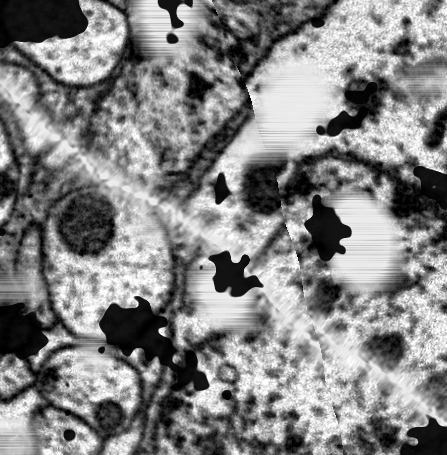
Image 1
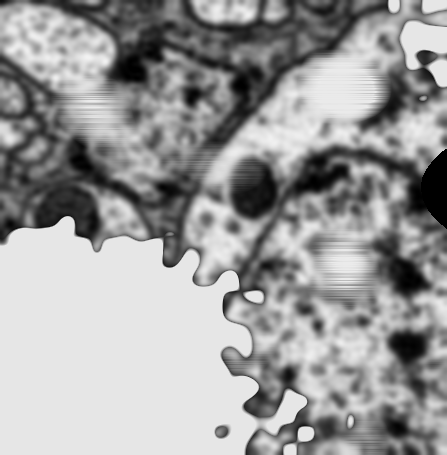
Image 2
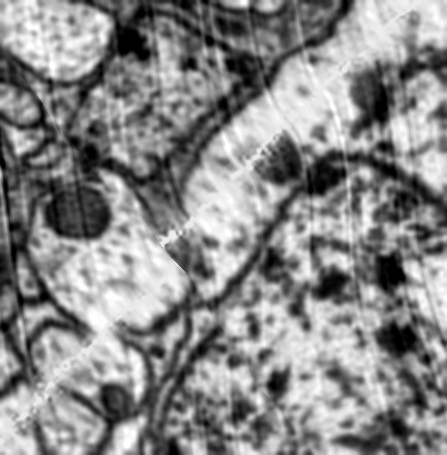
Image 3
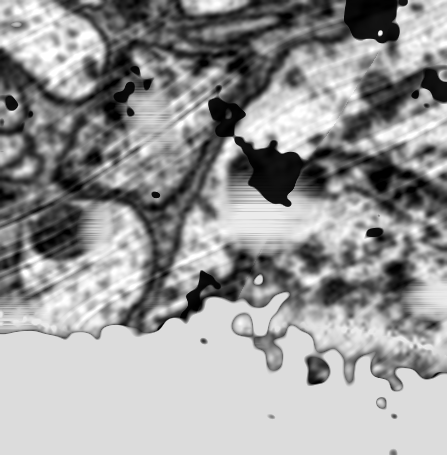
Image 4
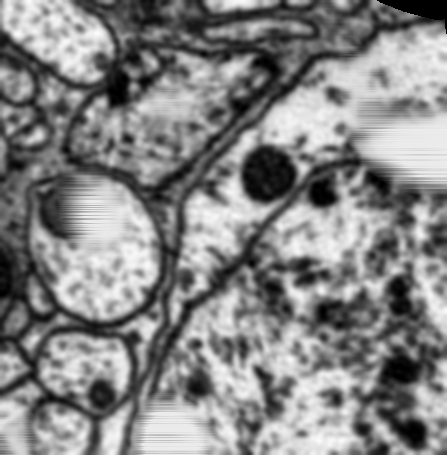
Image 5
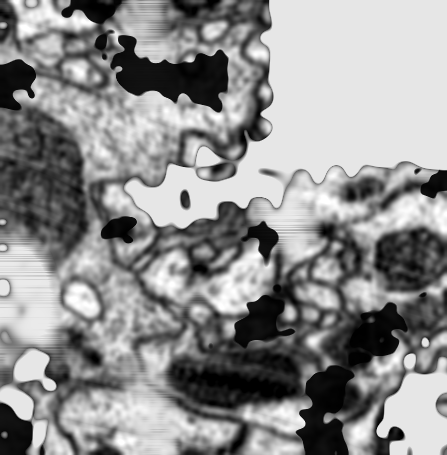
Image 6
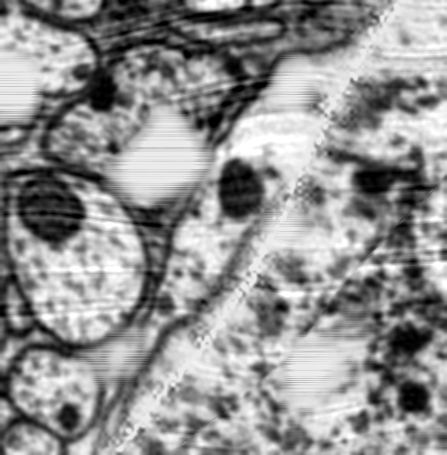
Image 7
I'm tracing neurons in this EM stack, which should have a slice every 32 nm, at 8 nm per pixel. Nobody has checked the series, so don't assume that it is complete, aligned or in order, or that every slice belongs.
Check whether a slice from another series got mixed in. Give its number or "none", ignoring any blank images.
6

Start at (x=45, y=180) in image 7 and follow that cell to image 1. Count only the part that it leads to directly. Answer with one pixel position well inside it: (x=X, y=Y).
(x=109, y=269)

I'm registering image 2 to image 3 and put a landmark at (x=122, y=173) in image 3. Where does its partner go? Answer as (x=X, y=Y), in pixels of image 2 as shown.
(x=131, y=198)

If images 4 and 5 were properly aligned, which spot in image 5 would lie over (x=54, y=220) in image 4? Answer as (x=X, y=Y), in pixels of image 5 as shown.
(x=61, y=192)

